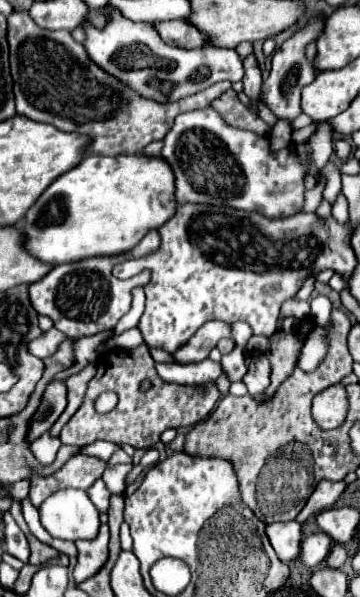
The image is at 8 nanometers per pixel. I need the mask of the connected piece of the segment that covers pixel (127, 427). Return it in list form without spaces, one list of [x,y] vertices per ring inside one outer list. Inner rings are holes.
[[[139,346],[135,350],[109,350],[99,356],[97,360],[97,374],[89,382],[85,402],[77,410],[77,414],[63,426],[59,438],[63,444],[85,448],[97,440],[109,440],[115,444],[131,444],[133,448],[149,448],[159,442],[159,436],[167,428],[187,428],[203,418],[217,406],[221,394],[217,392],[215,384],[207,386],[181,386],[169,384],[159,378],[155,372],[155,362],[147,350],[147,346]],[[149,378],[153,388],[147,392],[139,390],[139,382]],[[103,390],[115,390],[119,396],[119,404],[115,410],[107,414],[99,414],[93,404],[95,398]]]

